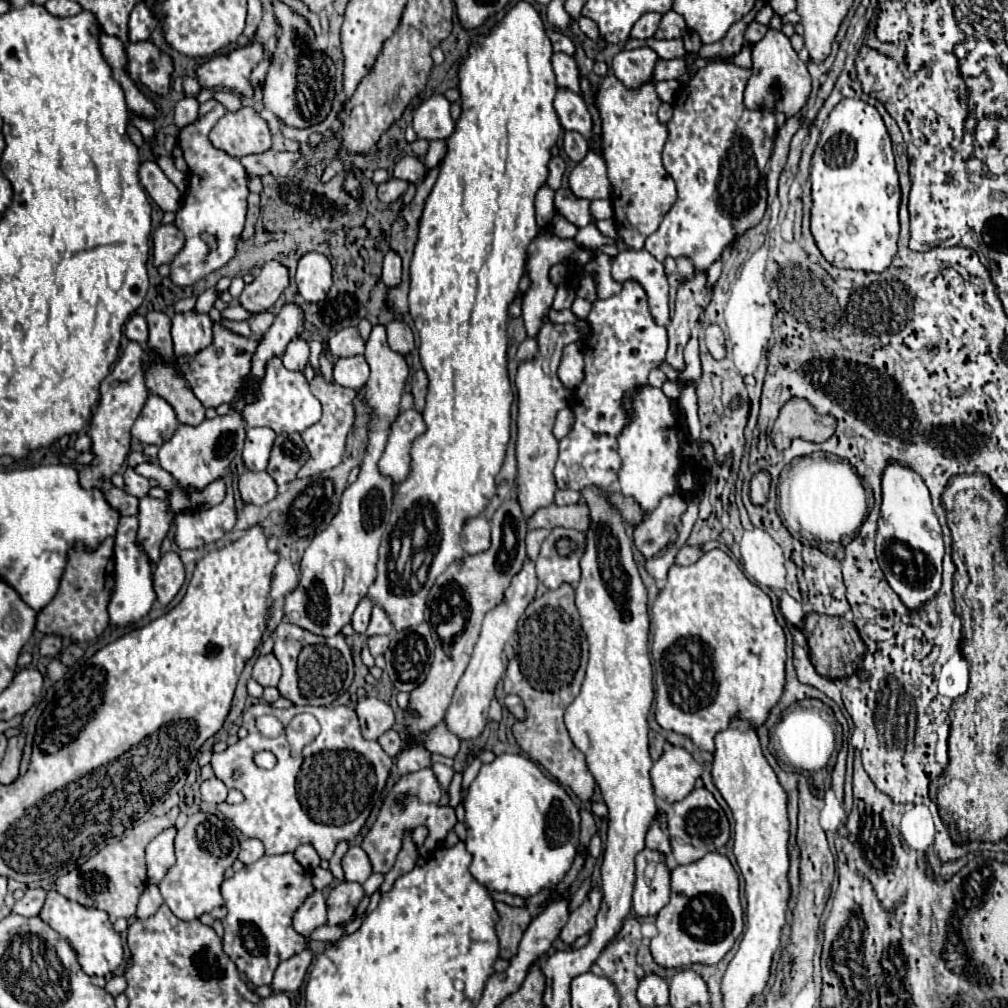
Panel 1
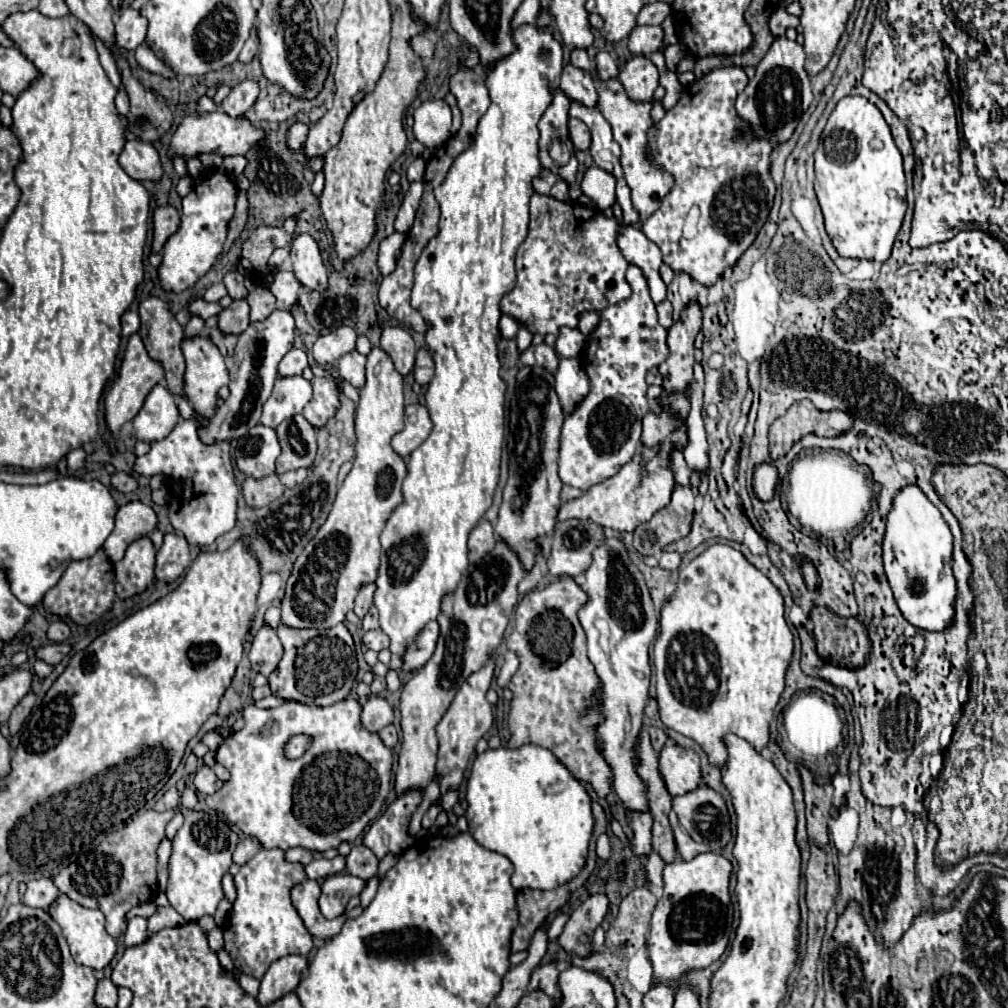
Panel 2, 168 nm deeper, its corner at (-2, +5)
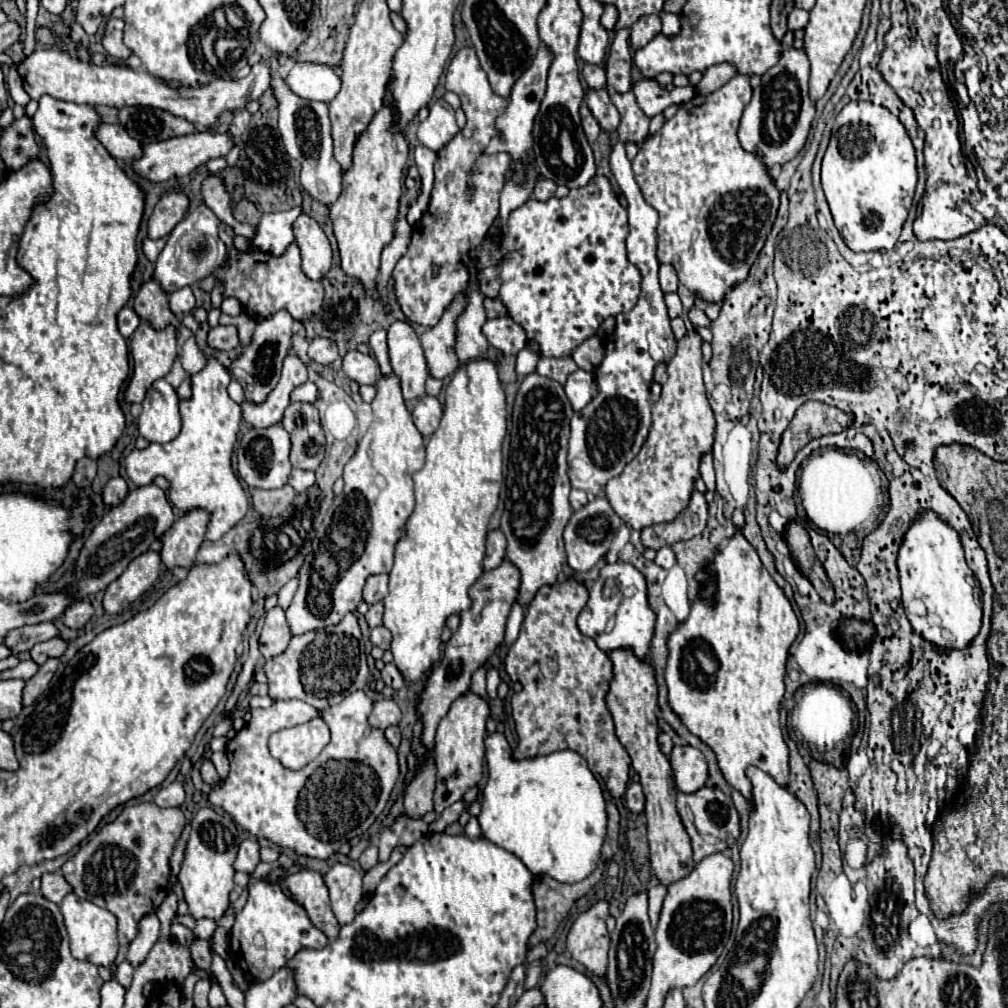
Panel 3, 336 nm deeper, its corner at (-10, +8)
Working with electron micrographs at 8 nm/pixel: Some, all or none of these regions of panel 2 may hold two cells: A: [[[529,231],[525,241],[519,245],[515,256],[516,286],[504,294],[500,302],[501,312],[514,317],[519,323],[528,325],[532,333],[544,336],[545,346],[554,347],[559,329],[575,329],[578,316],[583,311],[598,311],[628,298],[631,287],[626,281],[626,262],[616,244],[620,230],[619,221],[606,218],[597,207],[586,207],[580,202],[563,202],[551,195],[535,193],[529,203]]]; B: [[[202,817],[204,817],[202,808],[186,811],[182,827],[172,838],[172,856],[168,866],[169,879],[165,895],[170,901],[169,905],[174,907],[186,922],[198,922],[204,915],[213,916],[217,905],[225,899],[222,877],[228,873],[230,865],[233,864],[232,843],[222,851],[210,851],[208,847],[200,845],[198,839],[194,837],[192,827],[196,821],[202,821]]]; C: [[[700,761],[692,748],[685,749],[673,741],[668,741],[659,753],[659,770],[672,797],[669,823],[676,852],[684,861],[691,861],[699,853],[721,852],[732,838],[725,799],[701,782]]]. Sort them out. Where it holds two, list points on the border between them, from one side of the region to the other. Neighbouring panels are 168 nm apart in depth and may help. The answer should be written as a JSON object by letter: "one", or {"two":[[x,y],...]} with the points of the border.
{"A":"one","B":"one","C":{"two":[[701,783],[692,790],[672,798]]}}

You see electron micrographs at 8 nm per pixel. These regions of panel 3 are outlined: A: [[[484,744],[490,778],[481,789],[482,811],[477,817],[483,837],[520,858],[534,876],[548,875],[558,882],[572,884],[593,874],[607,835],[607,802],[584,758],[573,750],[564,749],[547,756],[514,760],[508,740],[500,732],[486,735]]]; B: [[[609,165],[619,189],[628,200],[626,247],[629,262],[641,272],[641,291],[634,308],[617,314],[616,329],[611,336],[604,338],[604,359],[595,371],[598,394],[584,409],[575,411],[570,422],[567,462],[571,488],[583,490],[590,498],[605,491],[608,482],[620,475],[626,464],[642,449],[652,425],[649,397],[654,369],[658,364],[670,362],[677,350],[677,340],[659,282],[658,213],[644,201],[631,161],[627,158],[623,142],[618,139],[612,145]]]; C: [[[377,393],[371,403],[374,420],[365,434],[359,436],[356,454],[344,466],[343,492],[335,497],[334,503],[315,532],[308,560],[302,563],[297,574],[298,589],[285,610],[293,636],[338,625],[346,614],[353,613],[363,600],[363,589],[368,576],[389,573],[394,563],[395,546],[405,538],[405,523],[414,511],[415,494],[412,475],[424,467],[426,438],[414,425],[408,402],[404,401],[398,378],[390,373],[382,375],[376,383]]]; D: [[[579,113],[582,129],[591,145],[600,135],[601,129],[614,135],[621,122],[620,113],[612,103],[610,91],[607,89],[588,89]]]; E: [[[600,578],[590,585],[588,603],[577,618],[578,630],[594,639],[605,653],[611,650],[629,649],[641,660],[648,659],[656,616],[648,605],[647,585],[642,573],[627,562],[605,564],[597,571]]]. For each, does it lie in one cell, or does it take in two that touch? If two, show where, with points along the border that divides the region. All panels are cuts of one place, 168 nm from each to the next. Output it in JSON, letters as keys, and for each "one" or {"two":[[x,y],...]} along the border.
{"A":"one","B":"one","C":"one","D":{"two":[[584,100],[591,115],[601,128]]},"E":"one"}

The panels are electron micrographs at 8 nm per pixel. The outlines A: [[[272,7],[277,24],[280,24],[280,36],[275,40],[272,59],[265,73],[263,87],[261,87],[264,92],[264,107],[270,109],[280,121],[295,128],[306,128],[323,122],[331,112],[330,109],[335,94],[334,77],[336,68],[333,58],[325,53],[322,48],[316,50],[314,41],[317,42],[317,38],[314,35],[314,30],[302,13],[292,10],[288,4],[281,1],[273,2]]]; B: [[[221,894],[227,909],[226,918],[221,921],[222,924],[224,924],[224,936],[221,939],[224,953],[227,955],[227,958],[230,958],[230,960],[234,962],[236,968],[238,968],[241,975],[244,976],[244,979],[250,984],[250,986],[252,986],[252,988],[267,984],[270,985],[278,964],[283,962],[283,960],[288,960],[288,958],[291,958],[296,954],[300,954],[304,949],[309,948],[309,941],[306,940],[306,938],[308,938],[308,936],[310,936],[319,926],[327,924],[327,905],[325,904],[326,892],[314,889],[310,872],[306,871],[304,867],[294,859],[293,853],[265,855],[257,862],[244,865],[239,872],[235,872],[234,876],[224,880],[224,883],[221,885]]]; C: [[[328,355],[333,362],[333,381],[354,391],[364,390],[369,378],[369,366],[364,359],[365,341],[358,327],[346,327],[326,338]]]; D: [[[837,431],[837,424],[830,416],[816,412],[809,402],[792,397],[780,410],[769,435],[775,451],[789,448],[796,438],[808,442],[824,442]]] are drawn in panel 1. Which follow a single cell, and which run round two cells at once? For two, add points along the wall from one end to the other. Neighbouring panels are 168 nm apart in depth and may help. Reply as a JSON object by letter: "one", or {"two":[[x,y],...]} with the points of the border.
{"A":"one","B":{"two":[[314,889],[303,900],[292,916],[292,926],[301,935],[306,937]]},"C":{"two":[[362,355],[349,355],[332,360]]},"D":"one"}

